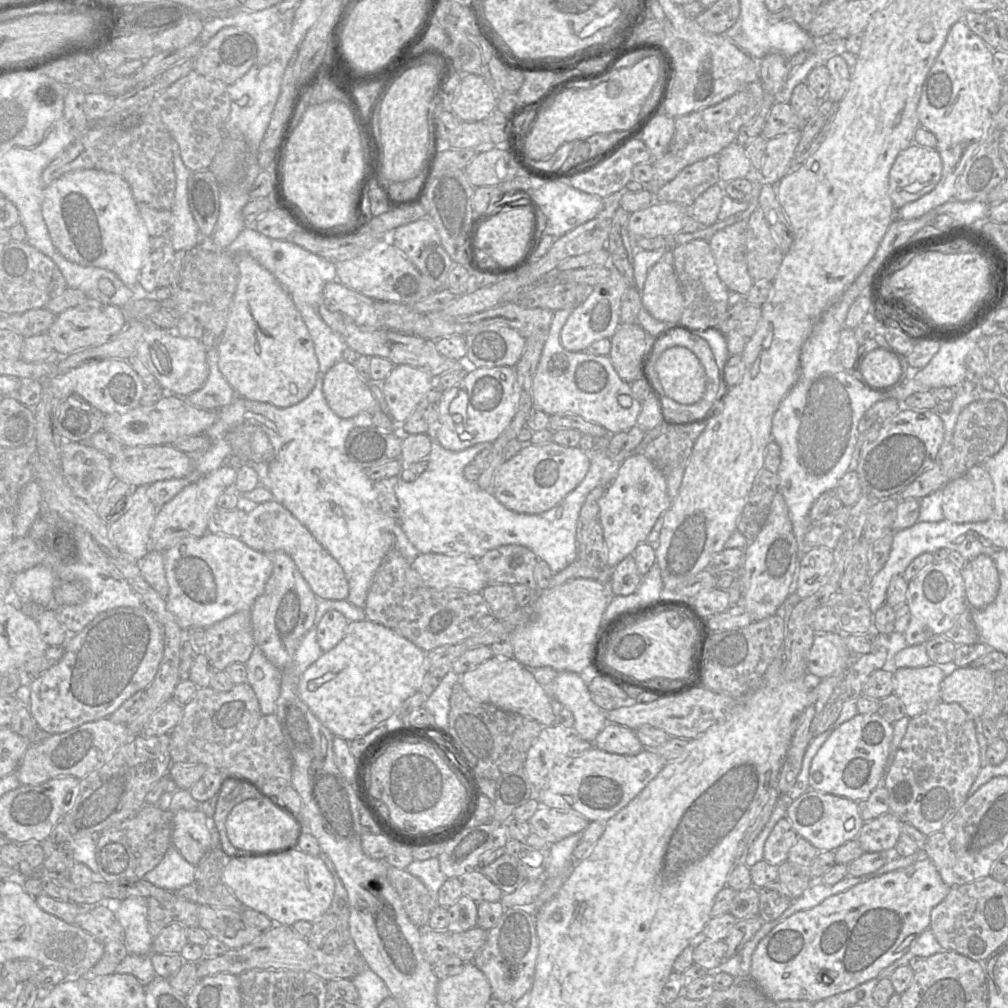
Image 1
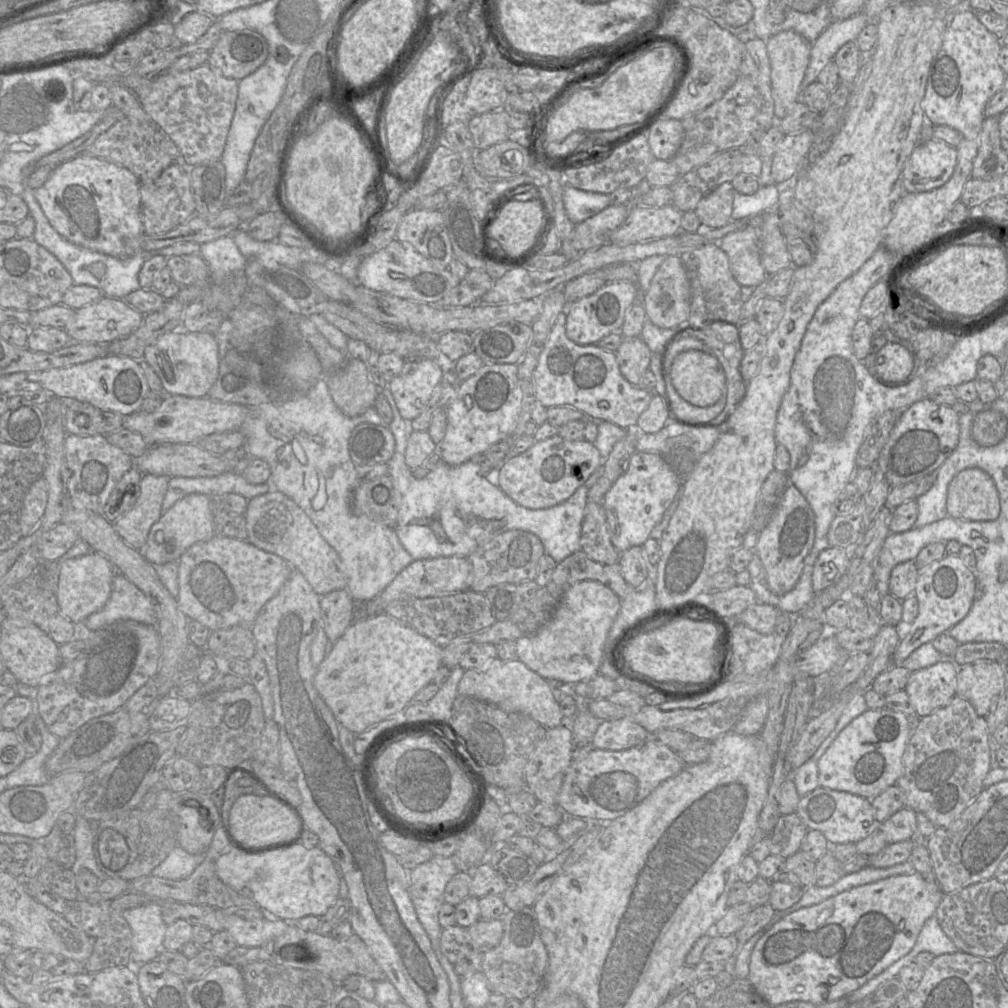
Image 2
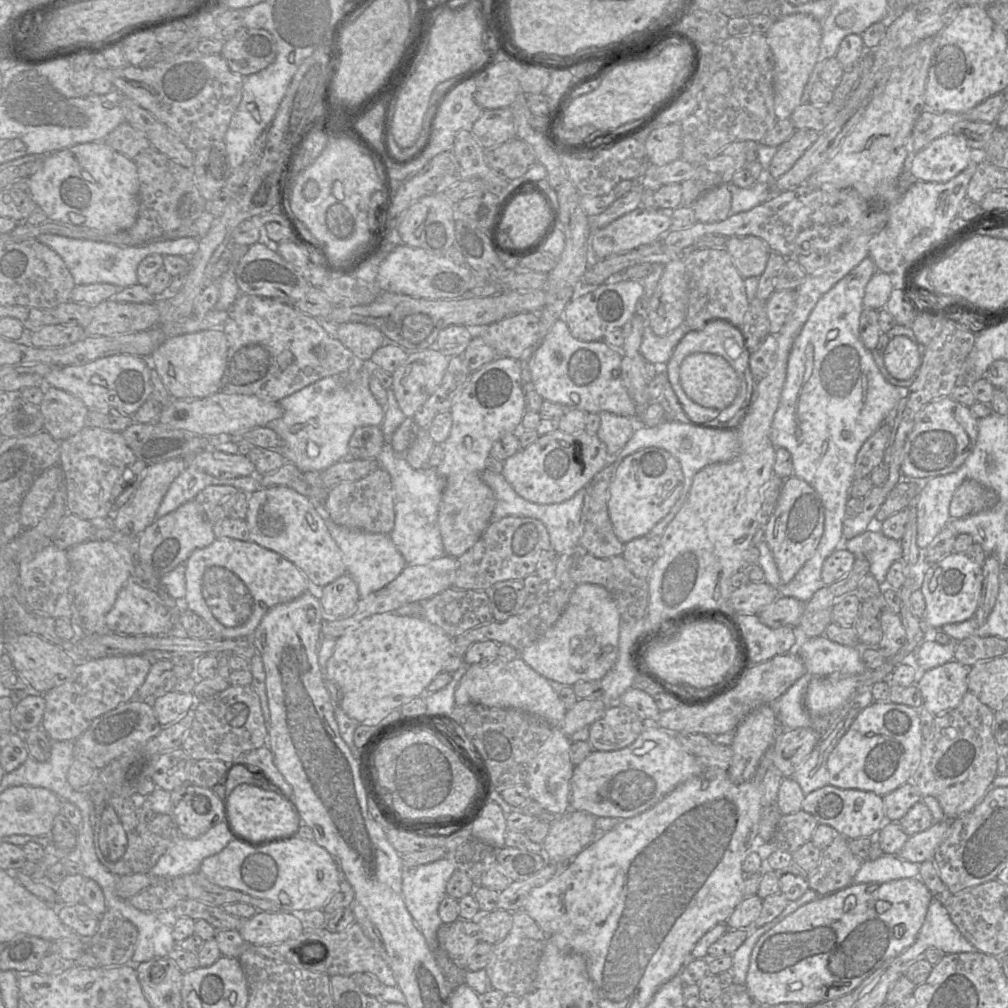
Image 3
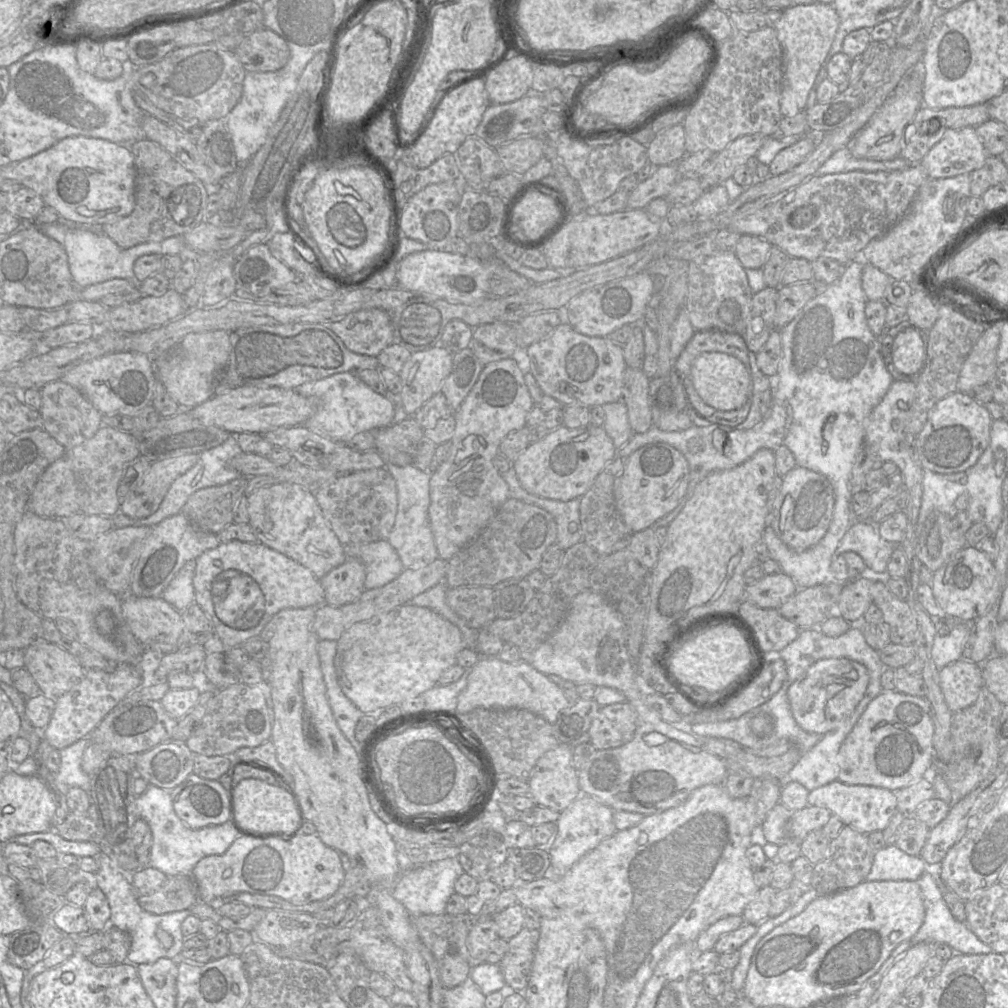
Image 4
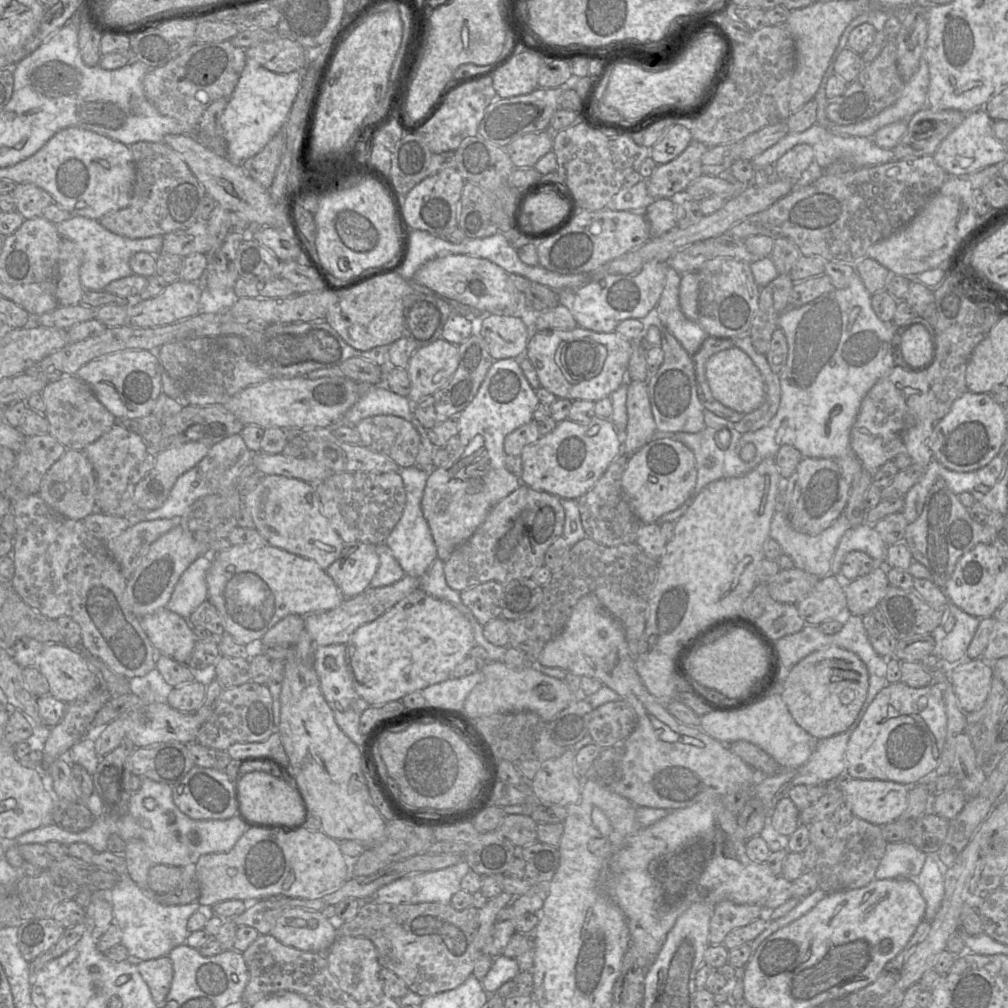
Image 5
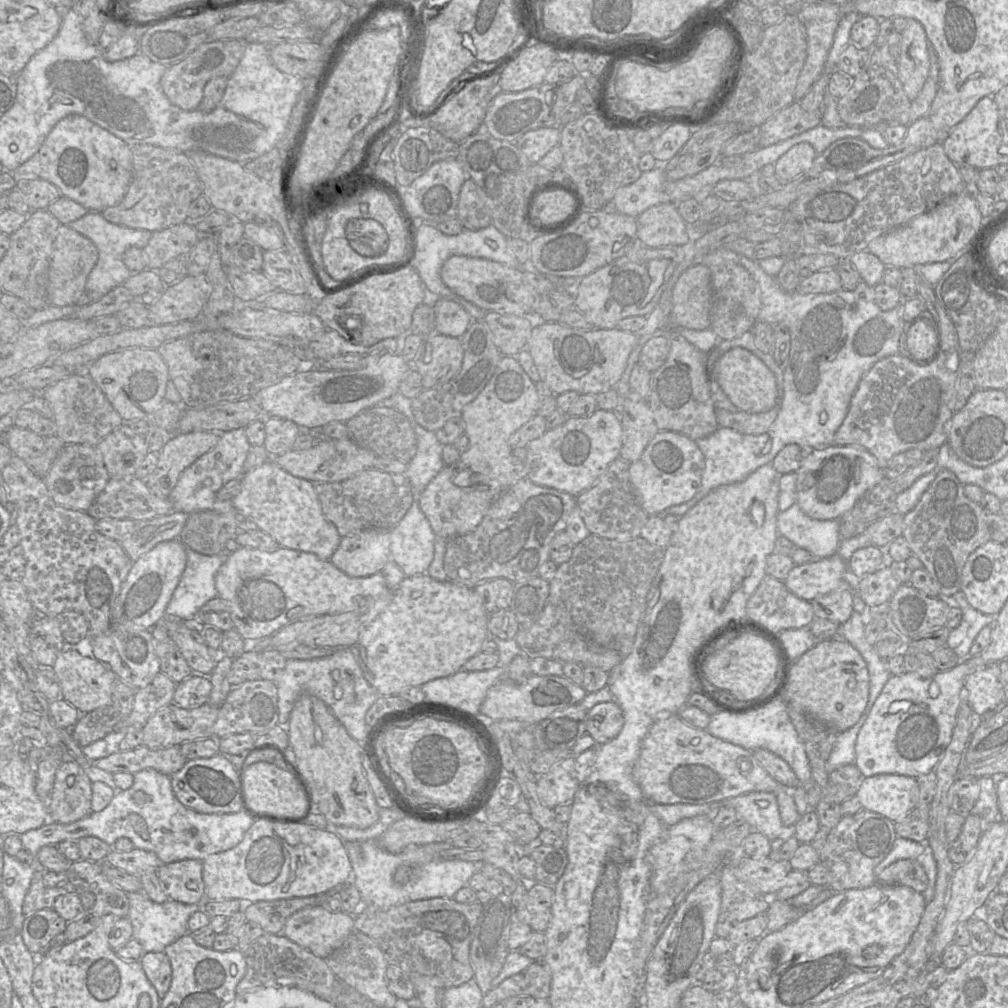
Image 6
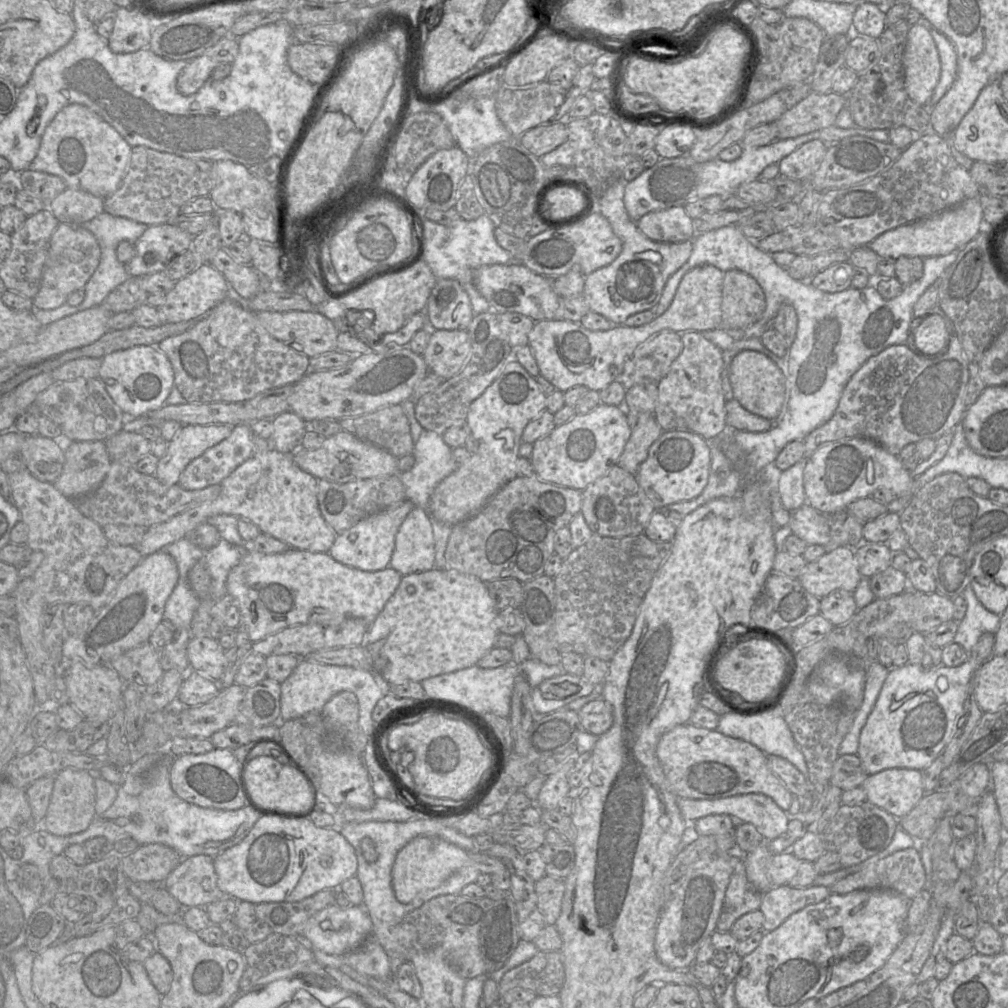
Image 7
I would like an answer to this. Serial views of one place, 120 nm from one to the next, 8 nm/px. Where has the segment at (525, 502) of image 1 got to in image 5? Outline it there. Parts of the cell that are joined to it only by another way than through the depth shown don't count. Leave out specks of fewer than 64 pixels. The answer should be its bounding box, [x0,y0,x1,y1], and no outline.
[521,417,622,499]

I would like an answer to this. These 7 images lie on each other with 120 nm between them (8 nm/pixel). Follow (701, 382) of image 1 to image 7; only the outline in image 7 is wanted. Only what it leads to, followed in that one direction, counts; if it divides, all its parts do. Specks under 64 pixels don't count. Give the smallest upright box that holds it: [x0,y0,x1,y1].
[729,351,785,421]

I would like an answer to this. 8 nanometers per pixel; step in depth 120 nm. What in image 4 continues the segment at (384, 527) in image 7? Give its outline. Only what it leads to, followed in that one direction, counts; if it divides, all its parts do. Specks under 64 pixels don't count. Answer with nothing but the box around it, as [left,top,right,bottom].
[320,557,365,606]

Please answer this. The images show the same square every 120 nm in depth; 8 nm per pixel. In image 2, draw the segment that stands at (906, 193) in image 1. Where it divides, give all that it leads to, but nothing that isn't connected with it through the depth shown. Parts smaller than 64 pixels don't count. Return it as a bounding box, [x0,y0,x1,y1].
[903,138,956,193]

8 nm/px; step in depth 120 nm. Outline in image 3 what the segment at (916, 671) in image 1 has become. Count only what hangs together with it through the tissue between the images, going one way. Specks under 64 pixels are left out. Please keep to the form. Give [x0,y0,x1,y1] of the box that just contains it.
[916,660,970,715]

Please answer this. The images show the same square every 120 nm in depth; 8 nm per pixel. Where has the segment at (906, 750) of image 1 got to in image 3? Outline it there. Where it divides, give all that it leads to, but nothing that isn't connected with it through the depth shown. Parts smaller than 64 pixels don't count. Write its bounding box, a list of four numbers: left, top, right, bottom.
[907,691,1001,820]

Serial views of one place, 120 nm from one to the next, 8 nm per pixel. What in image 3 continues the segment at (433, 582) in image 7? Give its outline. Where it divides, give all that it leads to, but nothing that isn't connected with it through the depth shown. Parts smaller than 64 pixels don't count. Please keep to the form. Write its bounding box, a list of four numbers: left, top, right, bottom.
[325,612,453,724]

